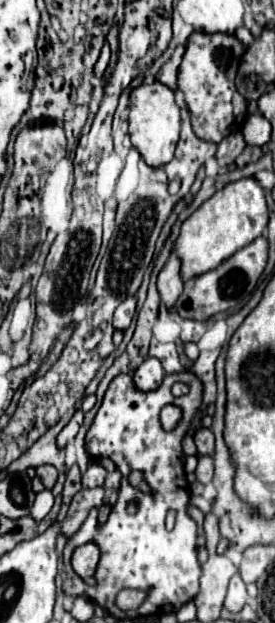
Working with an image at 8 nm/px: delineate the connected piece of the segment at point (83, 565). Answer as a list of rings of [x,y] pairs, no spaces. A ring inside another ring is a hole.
[[[90,541],[90,543],[80,545],[80,547],[74,549],[72,567],[80,575],[80,579],[94,585],[94,571],[98,567],[98,559],[100,559],[100,549],[98,549],[96,543]]]

